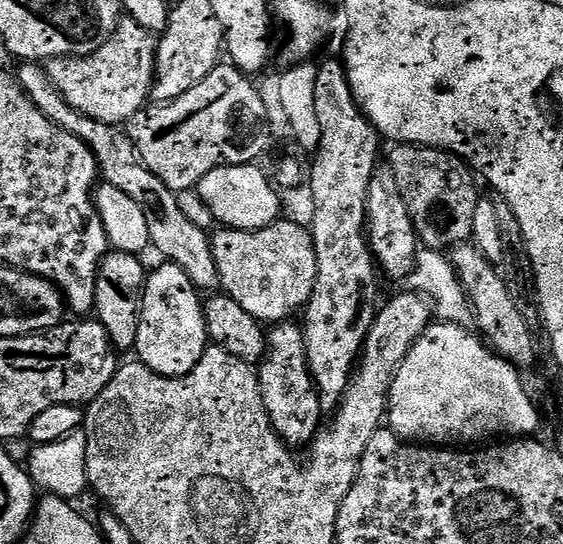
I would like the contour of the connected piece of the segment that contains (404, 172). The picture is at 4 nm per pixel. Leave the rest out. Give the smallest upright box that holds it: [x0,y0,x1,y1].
[390,144,482,250]

